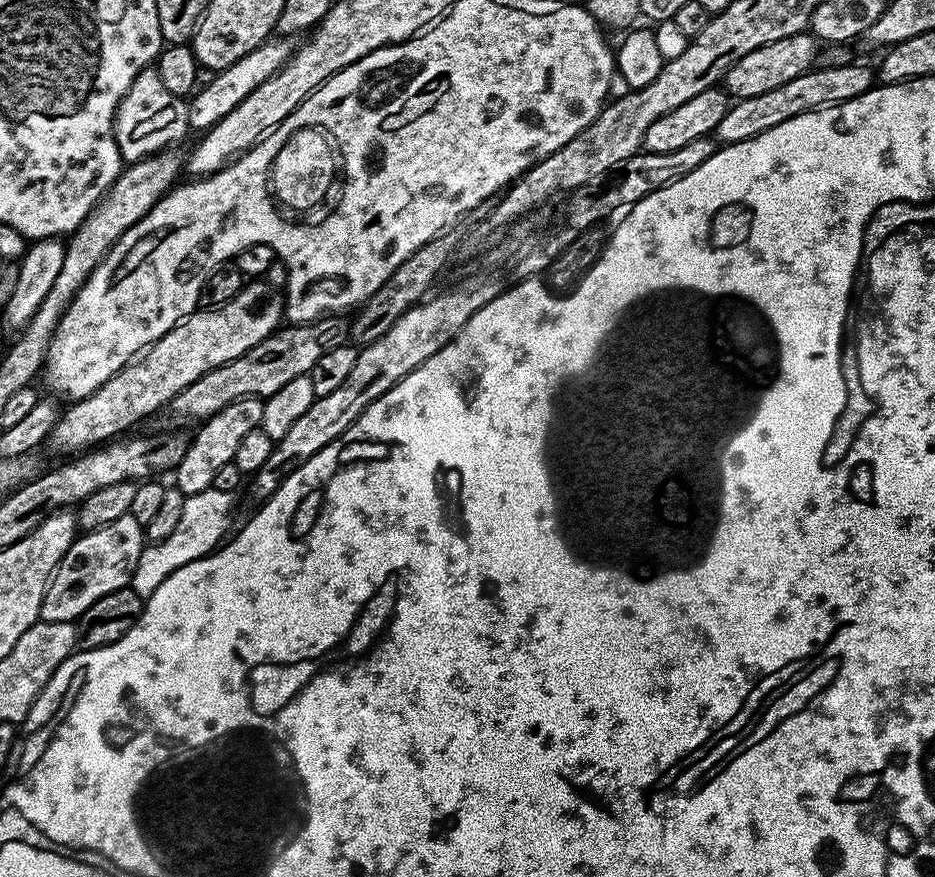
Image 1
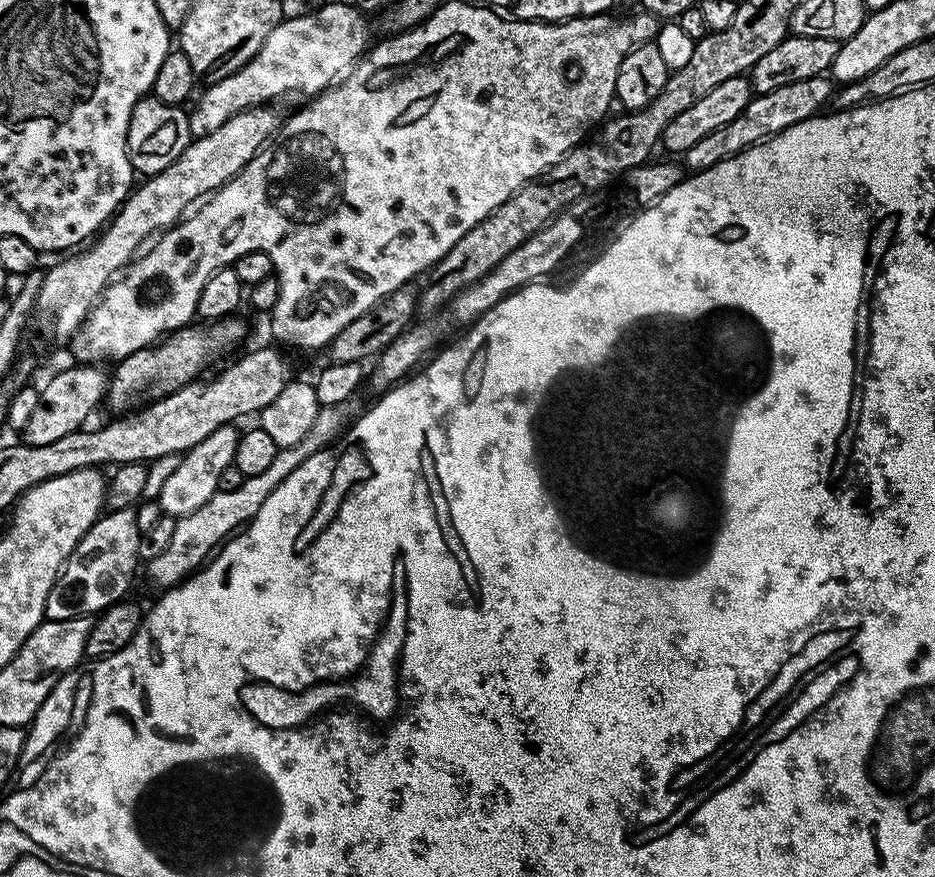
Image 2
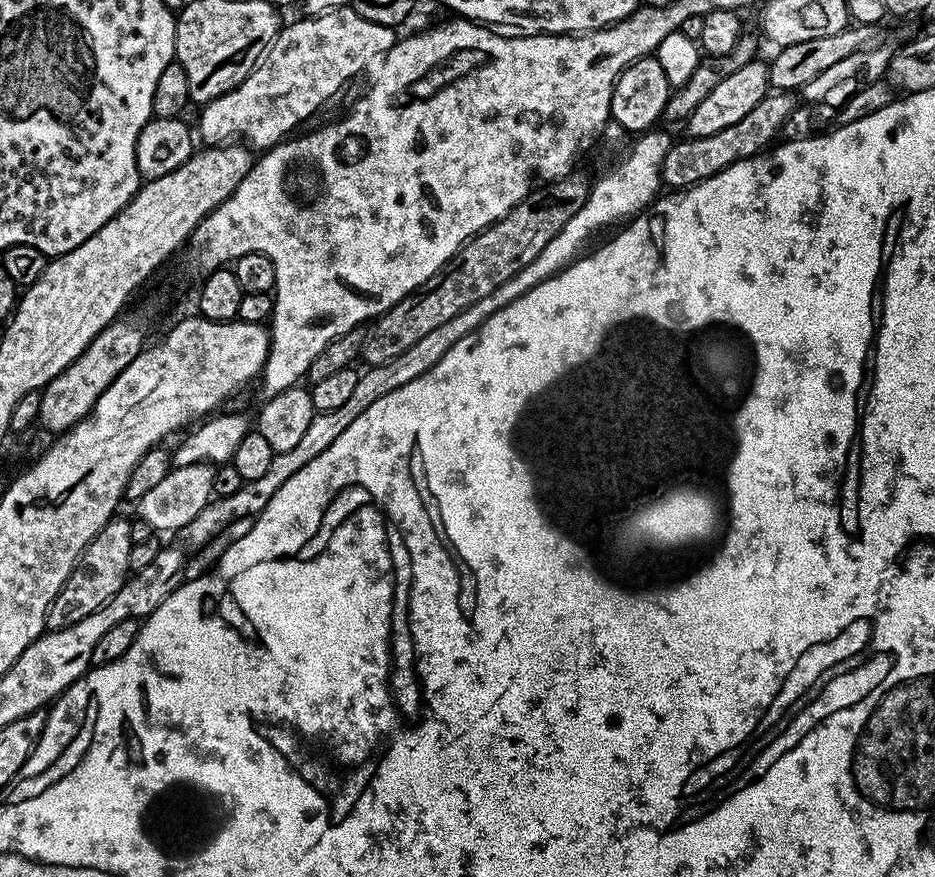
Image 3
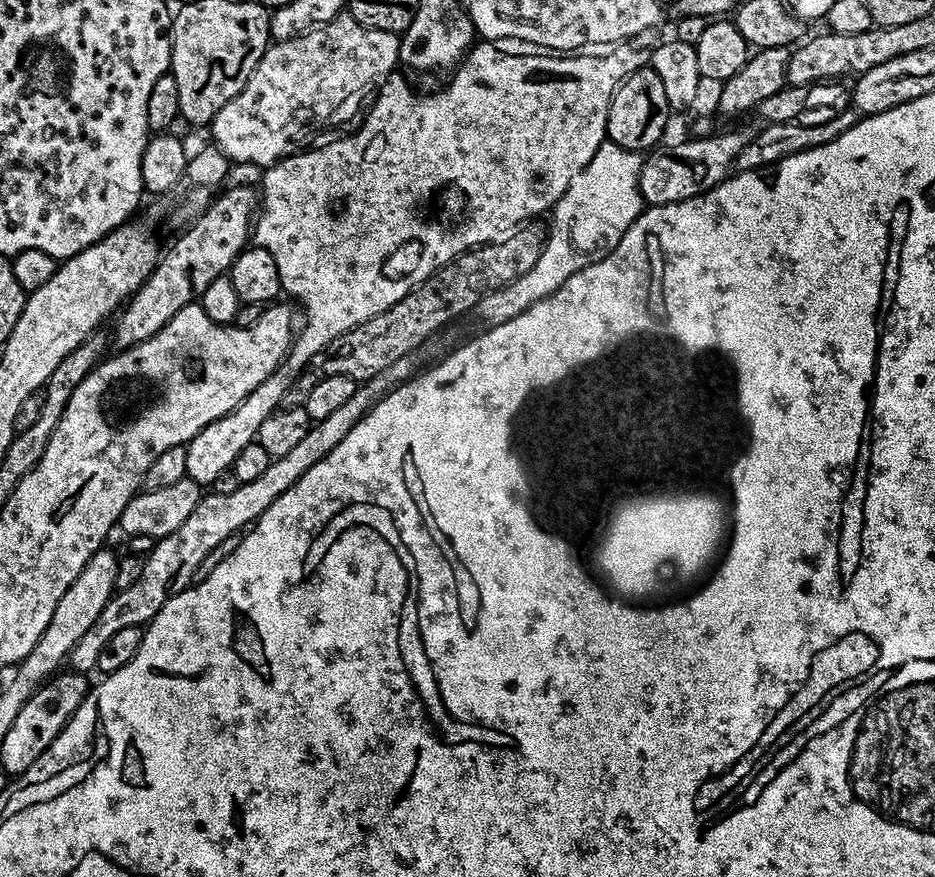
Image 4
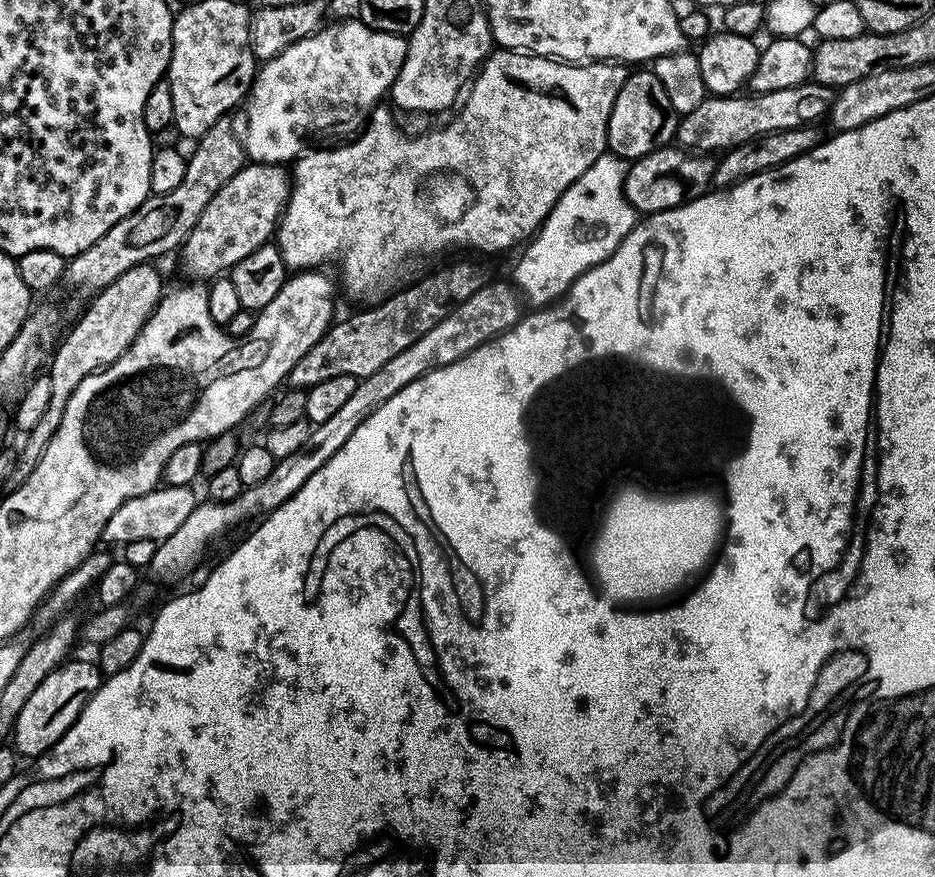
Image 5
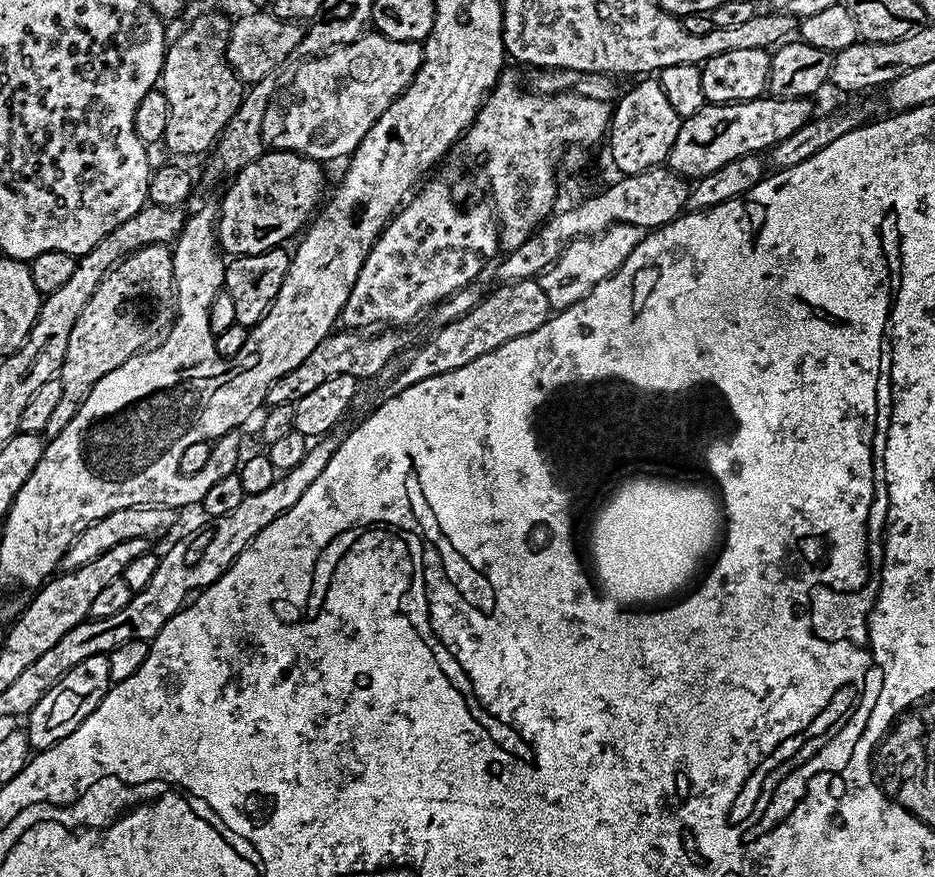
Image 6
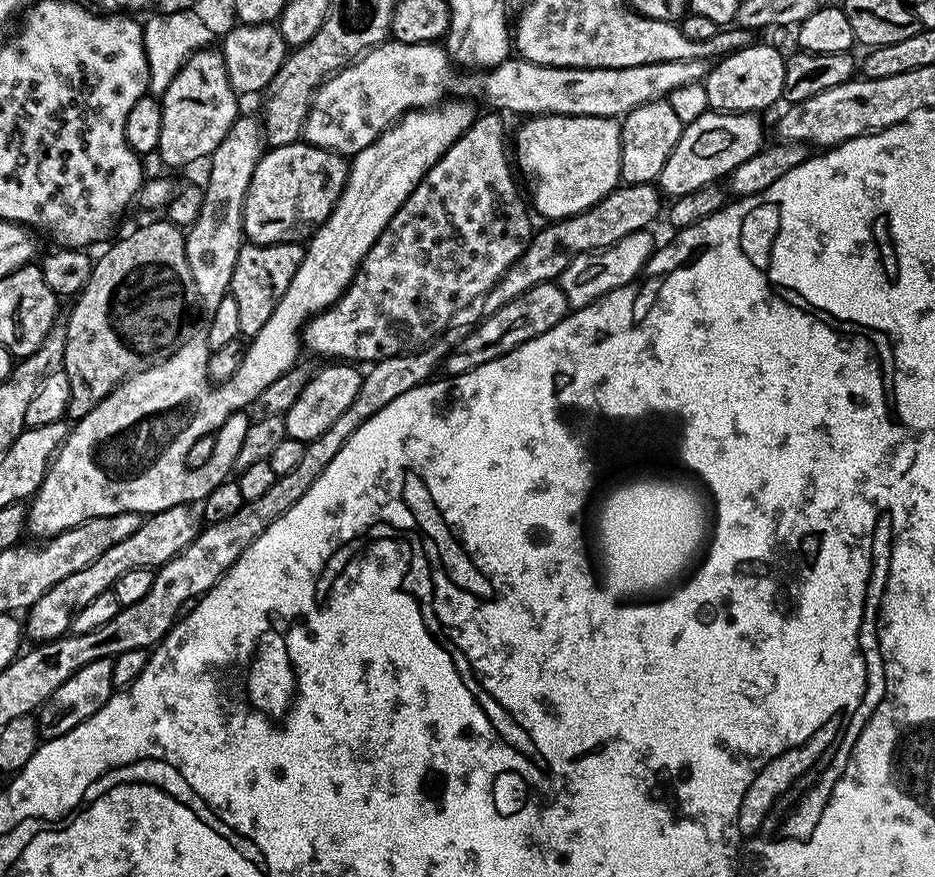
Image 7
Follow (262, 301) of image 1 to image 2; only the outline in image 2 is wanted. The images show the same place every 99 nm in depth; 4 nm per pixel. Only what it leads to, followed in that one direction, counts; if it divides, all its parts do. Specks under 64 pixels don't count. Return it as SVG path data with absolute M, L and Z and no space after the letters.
M233 314L226 316L222 320L211 321L207 326L203 323L196 322L191 326L185 326L175 334L161 339L155 346L149 346L130 354L126 359L119 361L115 365L116 369L111 369L110 379L108 381L108 390L106 393L106 404L112 408L124 408L139 392L144 392L148 387L156 388L157 397L166 396L176 388L181 388L183 384L190 384L196 377L201 375L200 372L220 351L228 352L244 335L247 334L248 328L239 320L239 315Z

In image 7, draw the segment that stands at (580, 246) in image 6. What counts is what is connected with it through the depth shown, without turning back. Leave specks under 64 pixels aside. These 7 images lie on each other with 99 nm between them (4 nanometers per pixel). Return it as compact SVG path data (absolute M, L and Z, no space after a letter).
M645 230L626 234L626 238L622 238L614 246L598 252L584 252L581 256L573 258L558 278L569 305L573 309L584 308L588 304L593 304L599 296L605 296L610 290L618 290L637 279L643 273L646 262L658 244L658 240L650 233L651 231Z

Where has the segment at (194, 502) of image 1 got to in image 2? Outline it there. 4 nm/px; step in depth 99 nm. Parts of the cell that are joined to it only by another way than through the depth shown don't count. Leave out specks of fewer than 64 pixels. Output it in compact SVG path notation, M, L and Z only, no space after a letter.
M342 404L323 405L318 418L314 418L314 426L310 426L310 434L302 438L302 442L294 442L294 446L281 448L278 454L274 454L273 464L262 470L262 474L246 476L242 486L236 487L235 490L217 491L198 510L179 517L174 526L174 535L170 537L166 550L162 550L158 558L147 561L149 578L160 587L160 590L175 588L180 581L188 579L191 573L197 571L225 543L226 538L243 529L255 518L258 510L262 510L262 502L266 502L266 498L274 494L278 485L286 478L290 478L290 474L294 474L294 470L298 470L302 462L306 462L306 458L310 458L315 452L320 452L340 439L346 425L353 419L350 409L351 407Z

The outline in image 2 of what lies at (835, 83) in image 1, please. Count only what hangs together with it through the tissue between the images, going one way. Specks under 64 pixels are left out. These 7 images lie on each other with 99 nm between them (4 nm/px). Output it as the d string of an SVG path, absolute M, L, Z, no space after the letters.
M827 75L802 78L802 82L790 82L790 86L778 86L778 90L753 95L746 110L742 110L738 118L726 122L726 126L718 126L714 134L706 134L706 138L701 138L696 145L690 146L690 150L682 153L682 164L692 174L706 170L726 158L737 156L742 150L767 140L770 136L777 136L779 132L798 122L823 113L833 96L834 84Z

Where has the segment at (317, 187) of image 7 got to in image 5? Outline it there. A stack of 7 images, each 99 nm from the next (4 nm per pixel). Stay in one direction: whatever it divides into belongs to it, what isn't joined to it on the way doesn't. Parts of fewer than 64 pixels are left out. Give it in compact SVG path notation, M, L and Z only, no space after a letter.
M255 162L245 163L238 174L234 174L234 178L230 178L230 182L226 182L226 186L222 186L222 190L218 190L218 194L214 194L214 198L210 198L210 202L206 202L206 210L202 210L202 218L198 218L198 222L194 226L194 230L190 230L190 234L185 238L182 247L179 249L178 257L184 263L186 271L192 275L191 279L196 282L211 282L217 278L223 277L225 274L231 273L232 267L238 262L242 262L242 258L246 258L250 254L254 254L254 250L258 250L263 244L269 243L275 237L280 217L284 214L284 208L288 204L288 196L292 192L292 181L290 172L287 167L278 164L257 164Z

